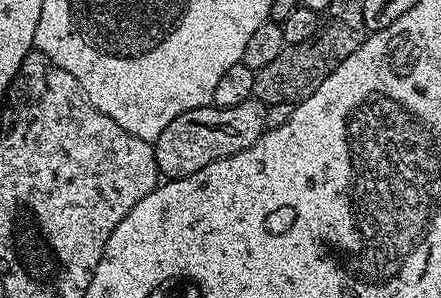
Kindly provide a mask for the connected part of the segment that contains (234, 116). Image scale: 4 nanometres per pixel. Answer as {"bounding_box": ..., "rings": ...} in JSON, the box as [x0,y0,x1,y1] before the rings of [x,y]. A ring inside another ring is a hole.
{"bounding_box":[152,98,267,178],"rings":[[[251,98],[238,106],[193,108],[172,118],[172,122],[164,126],[160,138],[152,142],[159,173],[166,178],[191,176],[220,158],[228,158],[252,146],[267,131],[266,112],[267,105]]]}

